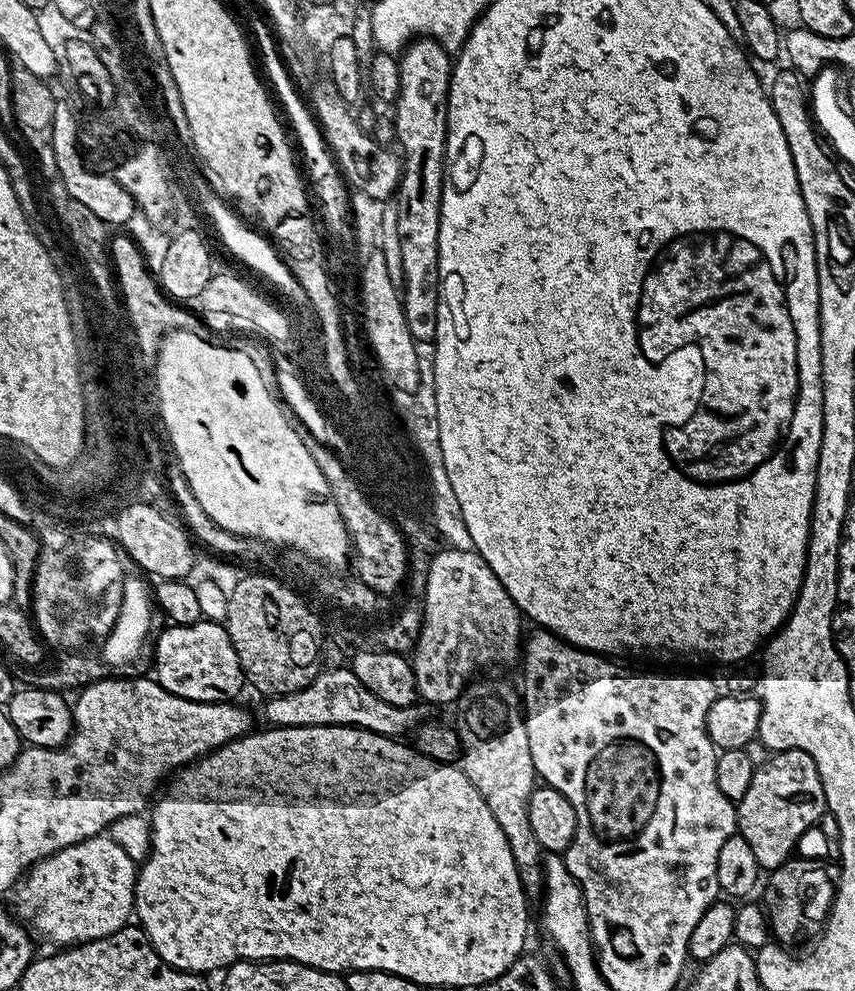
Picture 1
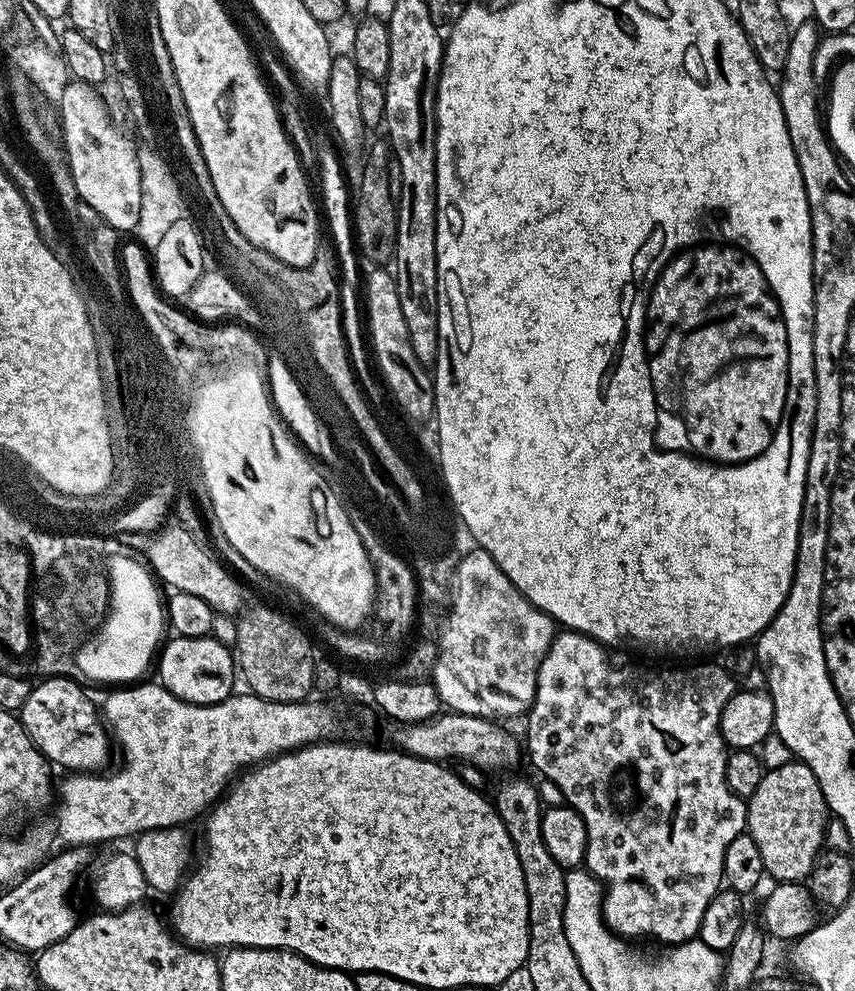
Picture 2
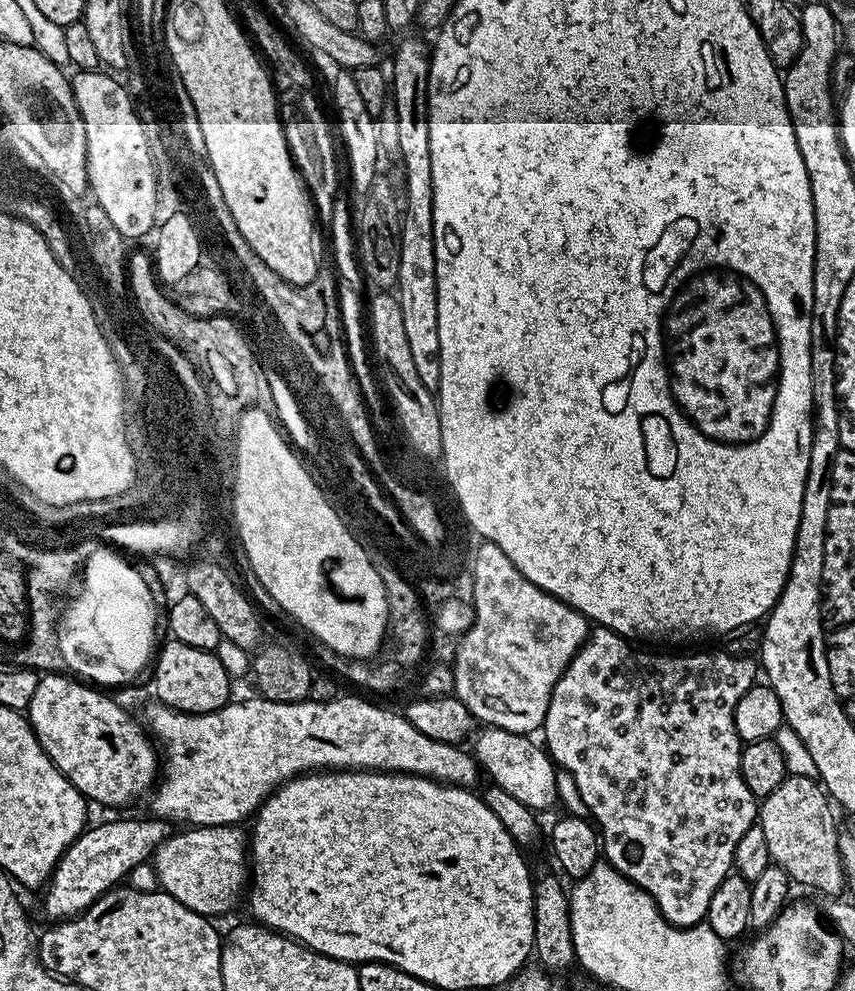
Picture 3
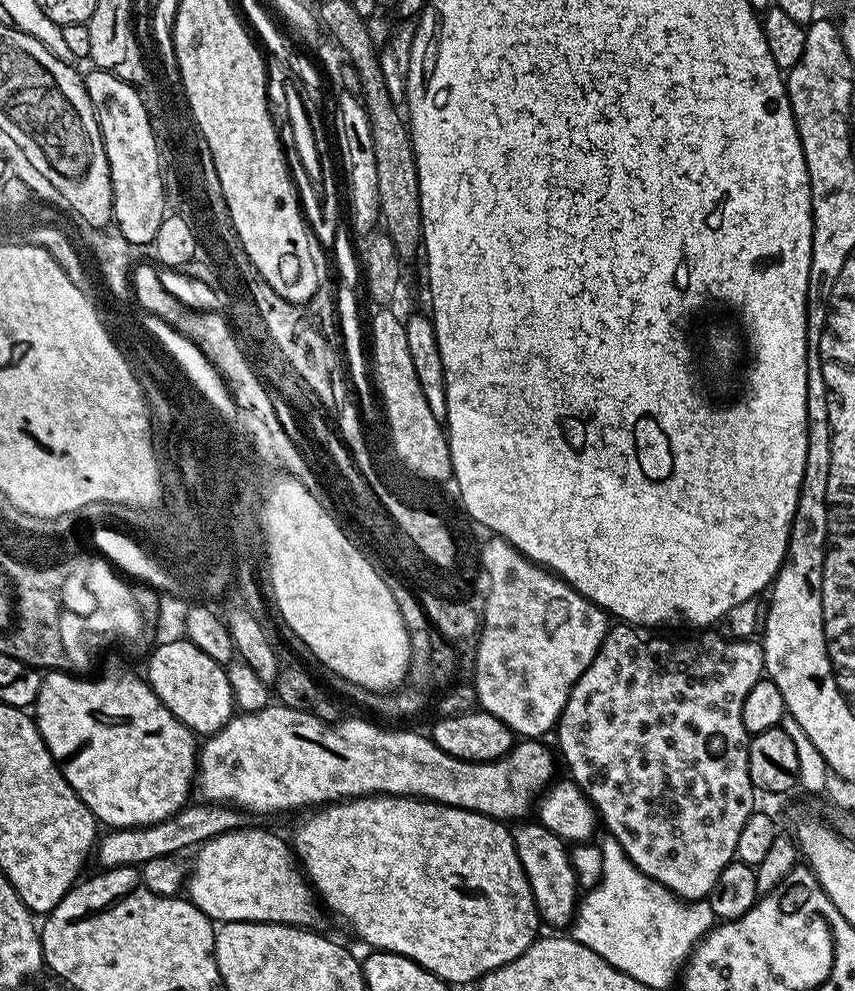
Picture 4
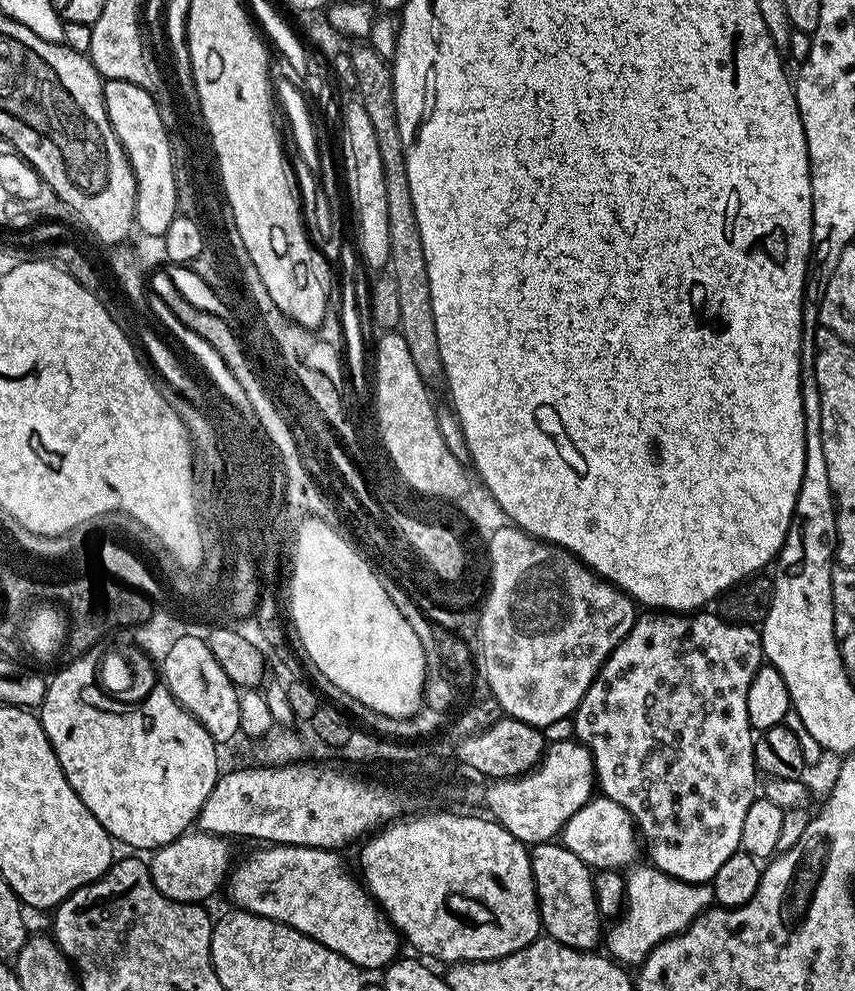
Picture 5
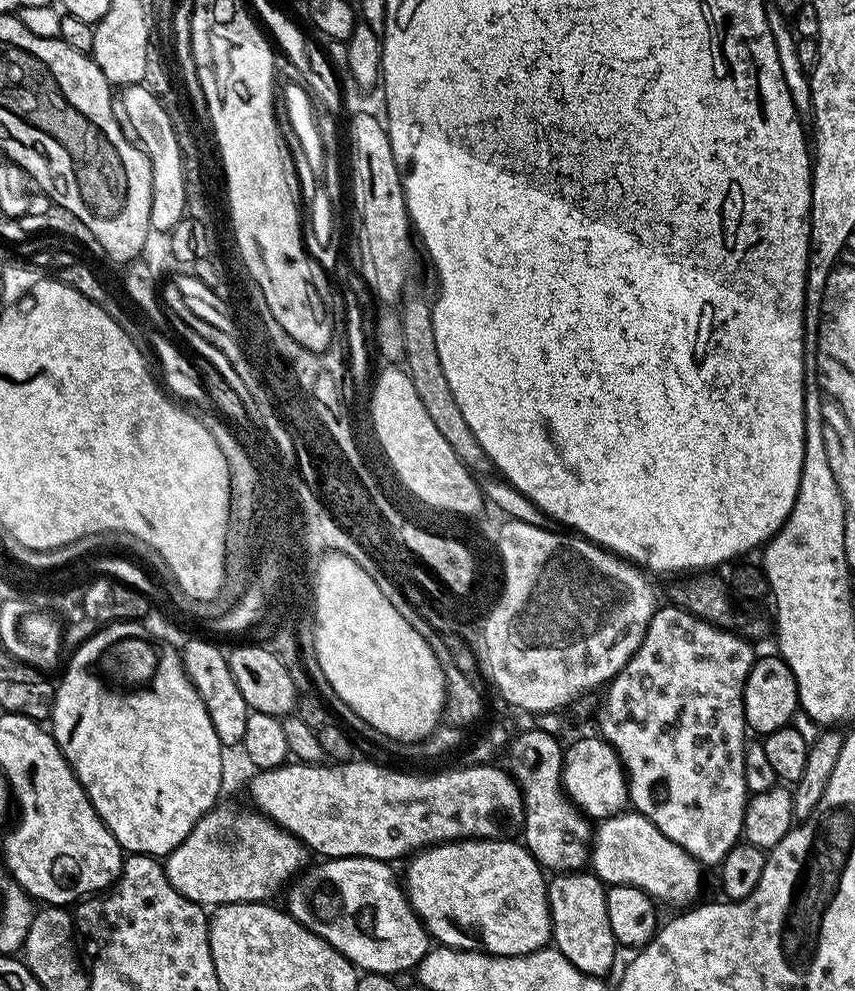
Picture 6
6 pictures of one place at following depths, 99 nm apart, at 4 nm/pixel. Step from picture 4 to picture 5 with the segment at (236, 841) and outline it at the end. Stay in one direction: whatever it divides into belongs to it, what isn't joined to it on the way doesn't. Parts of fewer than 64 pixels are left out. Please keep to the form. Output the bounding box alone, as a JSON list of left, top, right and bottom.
[226,844,402,970]

